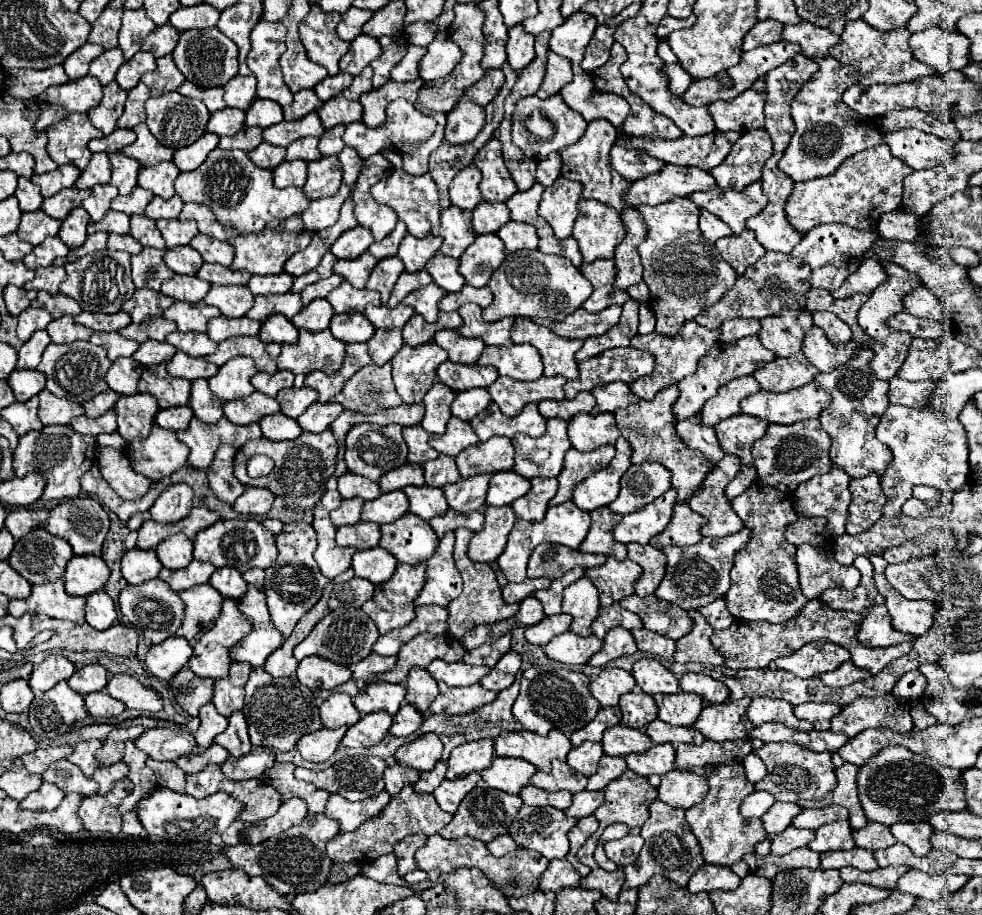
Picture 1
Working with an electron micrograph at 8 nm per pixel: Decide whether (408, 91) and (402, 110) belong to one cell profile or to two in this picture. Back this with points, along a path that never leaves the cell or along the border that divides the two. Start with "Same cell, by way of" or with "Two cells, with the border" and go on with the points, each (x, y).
Two cells, with the border (362, 121), (367, 127), (383, 125), (387, 121), (388, 104), (398, 98), (410, 101), (419, 111), (426, 114)

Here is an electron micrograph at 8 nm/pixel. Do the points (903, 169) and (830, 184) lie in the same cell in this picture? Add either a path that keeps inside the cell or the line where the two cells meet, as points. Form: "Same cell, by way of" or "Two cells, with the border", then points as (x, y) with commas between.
Same cell, by way of (831, 190)

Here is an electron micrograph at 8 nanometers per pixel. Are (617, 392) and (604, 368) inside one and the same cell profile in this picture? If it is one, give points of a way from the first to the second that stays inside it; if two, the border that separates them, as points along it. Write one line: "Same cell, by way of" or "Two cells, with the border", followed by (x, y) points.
Two cells, with the border (591, 392), (595, 387), (600, 387), (601, 385), (608, 385), (609, 383), (614, 383), (615, 381), (624, 381), (625, 383), (630, 384)

